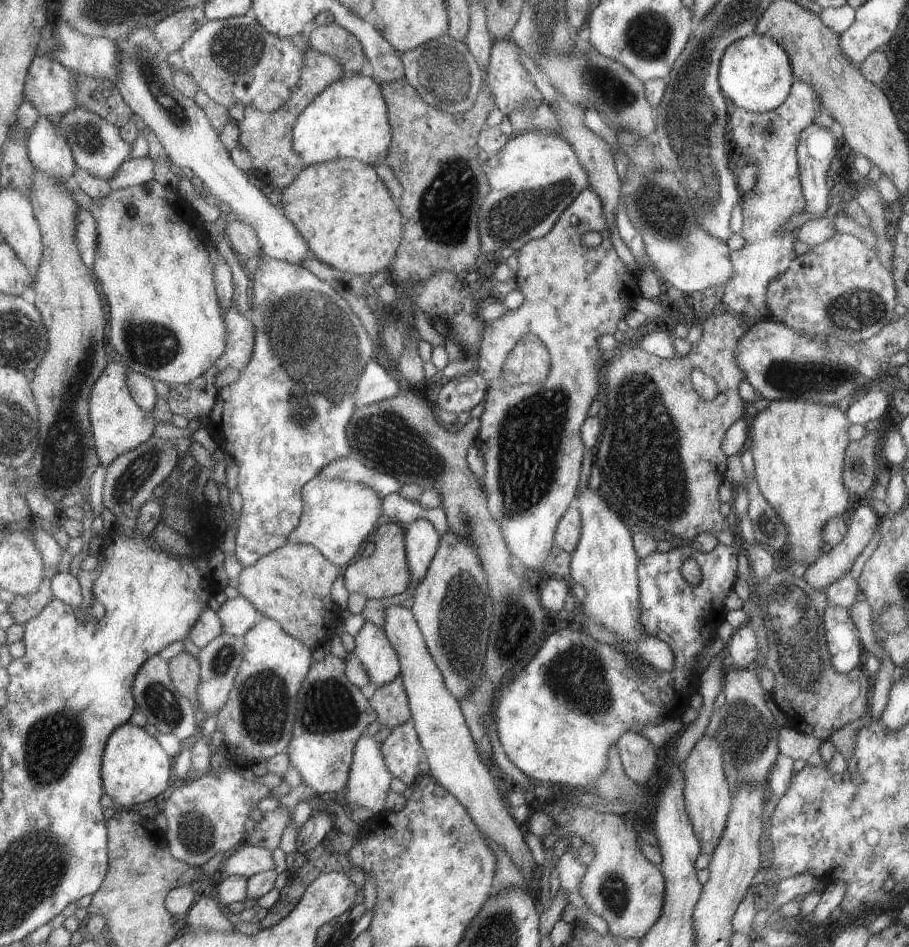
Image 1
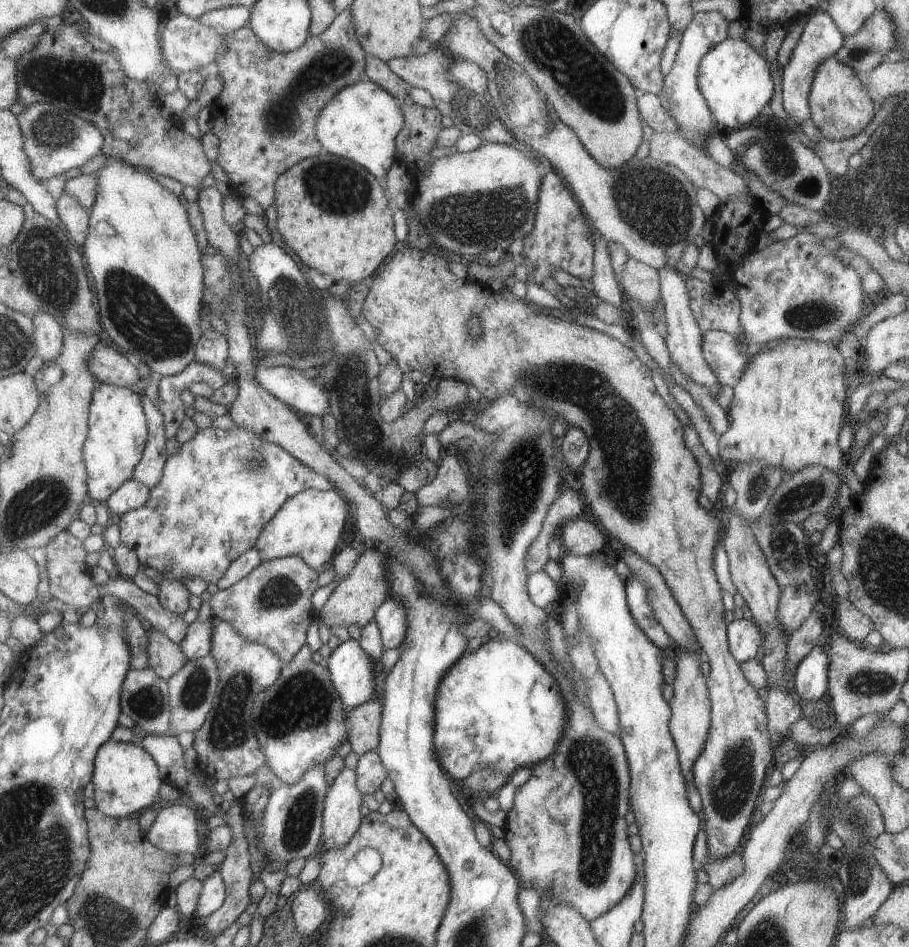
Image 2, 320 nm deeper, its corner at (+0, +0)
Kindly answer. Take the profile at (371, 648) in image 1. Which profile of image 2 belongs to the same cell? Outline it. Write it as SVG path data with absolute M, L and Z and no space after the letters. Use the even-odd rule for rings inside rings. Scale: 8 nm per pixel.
M349 638L339 644L322 663L329 670L329 680L343 706L357 707L373 700L373 660L363 652L357 640Z

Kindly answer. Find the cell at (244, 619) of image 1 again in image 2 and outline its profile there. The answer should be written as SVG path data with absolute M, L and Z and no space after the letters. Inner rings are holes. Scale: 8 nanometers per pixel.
M211 616L204 621L195 620L188 625L187 634L178 645L185 660L199 659L210 654L214 620Z

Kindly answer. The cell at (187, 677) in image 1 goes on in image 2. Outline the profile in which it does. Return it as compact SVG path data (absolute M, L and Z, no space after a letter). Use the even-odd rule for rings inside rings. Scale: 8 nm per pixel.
M149 628L145 630L147 634L147 660L149 667L158 678L167 681L175 672L185 666L185 656L181 654L181 648L177 644L169 641L163 633Z

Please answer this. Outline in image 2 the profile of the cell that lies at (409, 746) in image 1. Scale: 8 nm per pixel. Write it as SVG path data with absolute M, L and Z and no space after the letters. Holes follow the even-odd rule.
M376 750L361 754L354 770L355 784L357 784L357 790L361 792L361 795L373 795L387 777L387 772L383 768Z

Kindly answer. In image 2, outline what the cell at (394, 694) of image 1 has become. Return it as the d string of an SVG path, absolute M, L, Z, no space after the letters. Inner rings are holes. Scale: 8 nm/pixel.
M376 697L357 707L345 707L346 741L351 747L350 752L361 756L378 748L381 710L382 703Z

